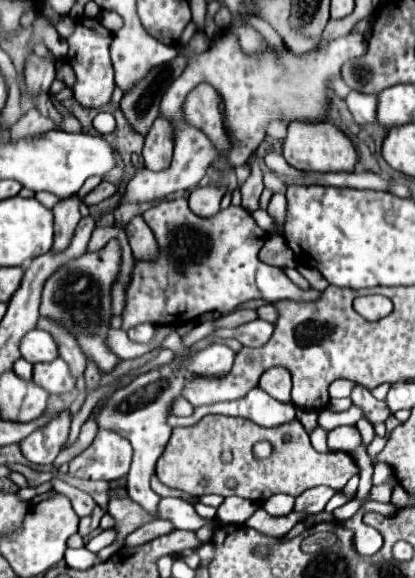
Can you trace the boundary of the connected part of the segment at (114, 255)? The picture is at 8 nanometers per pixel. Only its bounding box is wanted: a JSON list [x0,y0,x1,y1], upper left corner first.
[40,243,122,373]

